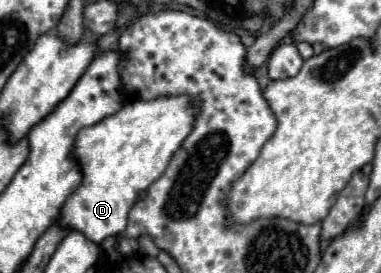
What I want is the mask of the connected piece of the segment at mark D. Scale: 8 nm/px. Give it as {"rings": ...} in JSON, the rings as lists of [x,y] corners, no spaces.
{"rings":[[[172,94],[172,96],[158,96],[154,100],[128,102],[114,116],[108,116],[102,122],[98,122],[90,128],[84,128],[78,134],[76,148],[74,148],[74,158],[80,158],[84,182],[66,200],[66,204],[62,208],[60,224],[64,224],[66,228],[84,232],[92,242],[98,242],[98,244],[108,236],[122,234],[126,230],[128,212],[130,212],[132,204],[136,202],[138,192],[144,192],[154,180],[158,180],[164,174],[172,154],[180,148],[180,144],[192,132],[198,112],[200,112],[200,108],[198,108],[196,98],[192,98],[188,94]]]}

